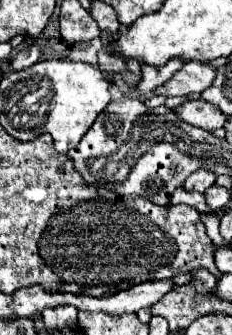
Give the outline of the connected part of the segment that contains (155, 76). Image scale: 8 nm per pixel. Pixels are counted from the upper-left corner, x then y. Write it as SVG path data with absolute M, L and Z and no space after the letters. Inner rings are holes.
M178 59L168 61L166 65L162 65L162 69L154 69L152 65L140 65L140 69L142 69L142 81L136 87L136 91L138 93L146 93L146 95L152 93L158 85L164 85L182 65L184 65L184 61L178 61Z

